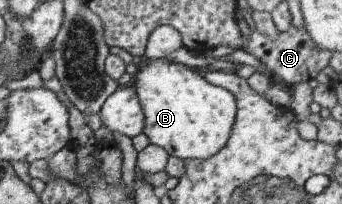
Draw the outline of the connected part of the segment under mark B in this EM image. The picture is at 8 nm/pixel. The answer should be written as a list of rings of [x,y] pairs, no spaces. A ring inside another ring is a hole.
[[[145,59],[138,65],[139,71],[133,76],[131,85],[137,91],[139,105],[145,115],[145,134],[151,144],[163,147],[169,156],[185,159],[209,159],[225,147],[235,123],[237,111],[235,97],[230,91],[209,83],[199,70],[168,59]]]

